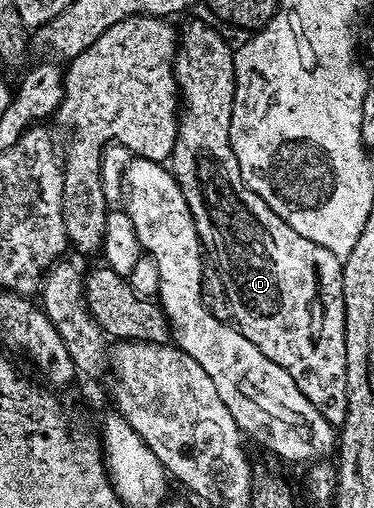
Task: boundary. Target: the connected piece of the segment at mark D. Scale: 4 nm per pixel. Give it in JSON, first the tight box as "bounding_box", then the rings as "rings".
{"bounding_box":[168,19,346,425],"rings":[[[194,19],[191,23],[186,23],[180,27],[178,37],[178,51],[174,54],[174,76],[178,78],[178,90],[180,92],[180,114],[178,116],[178,132],[176,133],[176,145],[174,152],[168,160],[169,166],[174,172],[184,197],[188,201],[188,209],[194,218],[194,224],[198,230],[198,239],[203,248],[214,258],[213,266],[221,272],[224,281],[224,289],[227,290],[228,297],[232,301],[234,310],[233,322],[264,357],[276,361],[296,381],[300,393],[320,409],[320,413],[330,423],[341,425],[346,419],[346,322],[344,321],[344,285],[342,284],[342,259],[332,254],[324,245],[316,245],[316,241],[308,241],[308,237],[300,237],[292,225],[288,225],[279,215],[272,213],[272,209],[266,204],[258,194],[244,181],[240,171],[240,165],[236,161],[236,153],[232,149],[230,140],[230,126],[232,125],[232,105],[236,97],[236,76],[234,75],[234,51],[226,44],[226,39],[214,27],[209,27],[206,23]]]}

